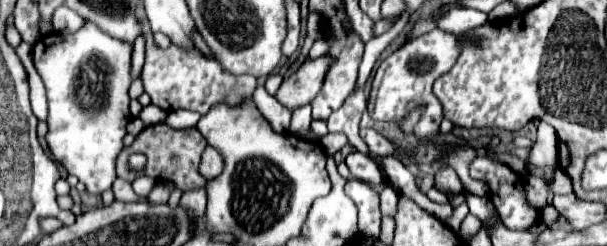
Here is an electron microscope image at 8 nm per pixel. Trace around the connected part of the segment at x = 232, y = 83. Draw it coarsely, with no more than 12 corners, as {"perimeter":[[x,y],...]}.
{"perimeter":[[147,16],[143,86],[165,112],[241,106],[257,88],[197,48],[159,48]]}

